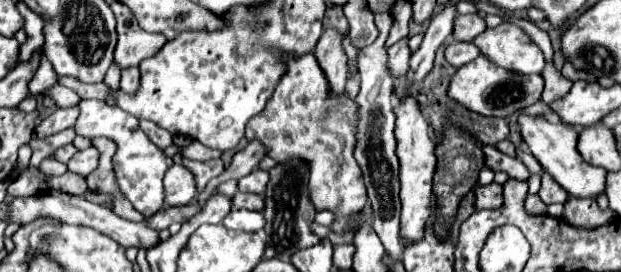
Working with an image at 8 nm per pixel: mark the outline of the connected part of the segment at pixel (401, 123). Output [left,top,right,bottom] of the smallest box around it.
[395,96,435,244]

